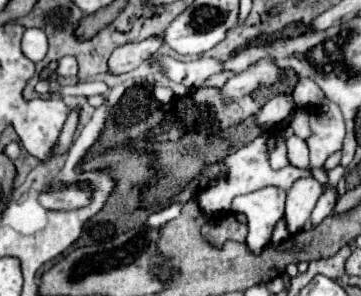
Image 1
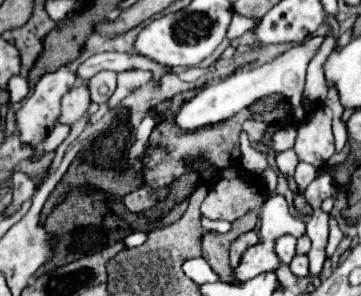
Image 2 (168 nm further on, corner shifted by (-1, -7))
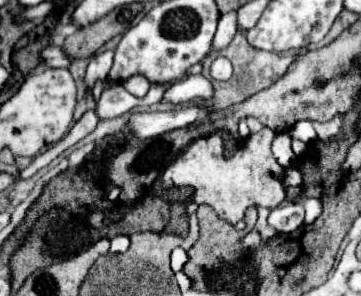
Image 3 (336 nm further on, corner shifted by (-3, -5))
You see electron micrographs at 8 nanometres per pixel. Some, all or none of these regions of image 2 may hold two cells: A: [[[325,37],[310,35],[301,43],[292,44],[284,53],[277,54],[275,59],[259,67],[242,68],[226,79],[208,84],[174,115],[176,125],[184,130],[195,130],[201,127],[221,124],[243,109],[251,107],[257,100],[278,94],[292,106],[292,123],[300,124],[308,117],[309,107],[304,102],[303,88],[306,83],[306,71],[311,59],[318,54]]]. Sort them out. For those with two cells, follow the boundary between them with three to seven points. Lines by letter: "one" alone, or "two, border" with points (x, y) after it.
A: one

